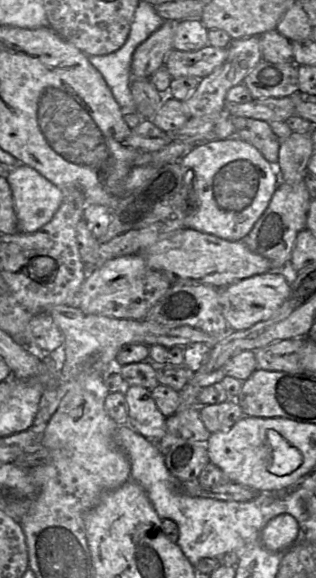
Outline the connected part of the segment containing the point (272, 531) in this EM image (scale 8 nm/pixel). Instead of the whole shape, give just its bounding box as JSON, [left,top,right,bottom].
[261,514,299,551]

